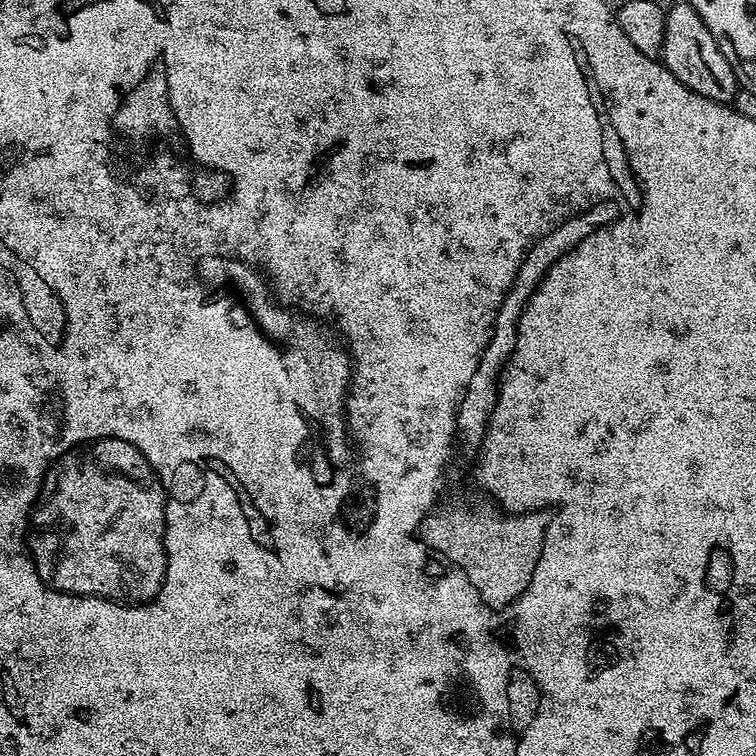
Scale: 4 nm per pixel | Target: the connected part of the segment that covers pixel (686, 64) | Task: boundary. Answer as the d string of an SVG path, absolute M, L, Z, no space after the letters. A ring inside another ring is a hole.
M690 2L684 4L668 4L664 17L666 18L666 34L664 45L660 51L662 62L682 82L682 86L690 86L694 94L702 94L702 98L710 98L719 104L731 105L736 99L738 81L730 62L726 62L726 54L714 42L714 34L706 30L706 22L694 10Z

